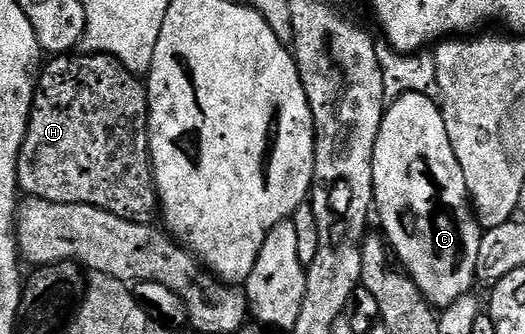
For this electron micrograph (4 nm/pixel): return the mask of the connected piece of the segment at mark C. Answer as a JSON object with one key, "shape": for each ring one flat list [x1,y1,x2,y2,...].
{"shape":[[407,92,400,99,390,101,373,154,373,186,377,216,379,212,380,222,387,227,386,243,393,246,396,257,403,259,402,267,422,290,424,298,439,306,459,299,468,291,467,284,476,283,475,259,477,250,481,250,484,229,477,226,467,195,465,174,459,172,457,158,451,154,449,134,443,131,443,117,437,114,434,99]]}

